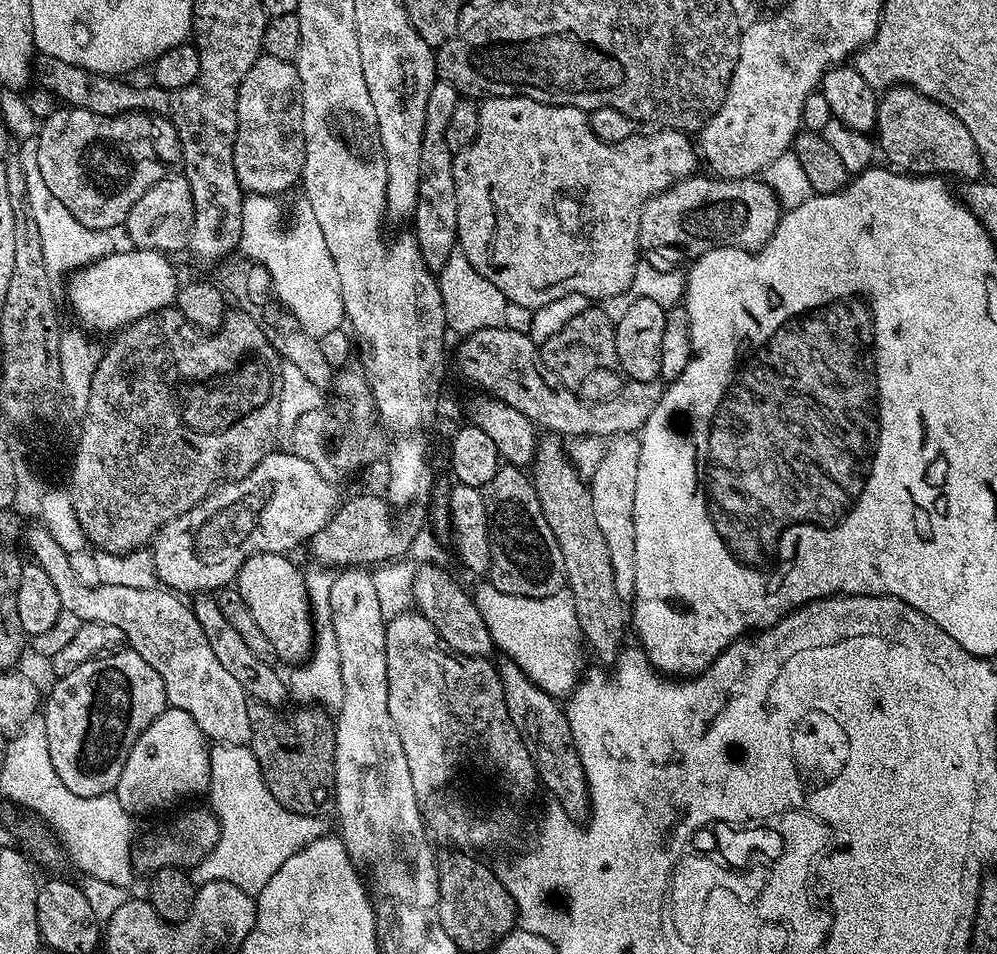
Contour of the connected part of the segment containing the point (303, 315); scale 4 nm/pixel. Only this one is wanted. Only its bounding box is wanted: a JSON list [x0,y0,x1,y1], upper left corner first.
[239,195,346,338]

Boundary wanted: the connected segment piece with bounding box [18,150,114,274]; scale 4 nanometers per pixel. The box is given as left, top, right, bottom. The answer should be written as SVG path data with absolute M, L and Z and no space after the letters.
M28 150L18 157L18 163L24 172L25 188L22 191L26 197L26 212L32 217L32 224L38 230L38 238L42 242L42 254L48 267L49 273L64 272L71 273L78 268L85 268L88 264L94 264L109 252L113 251L114 244L107 231L87 228L46 190L46 186L38 182L36 170L36 153Z

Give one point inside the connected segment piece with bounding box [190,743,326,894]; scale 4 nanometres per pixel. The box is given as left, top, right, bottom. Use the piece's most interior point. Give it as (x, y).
(257, 834)

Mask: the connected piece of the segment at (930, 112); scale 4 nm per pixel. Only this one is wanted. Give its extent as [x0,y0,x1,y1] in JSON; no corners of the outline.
[874,86,981,182]

